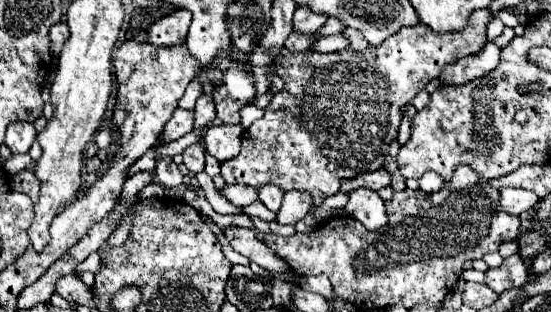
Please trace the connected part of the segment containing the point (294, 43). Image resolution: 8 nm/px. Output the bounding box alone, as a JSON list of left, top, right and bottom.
[285,33,315,53]

